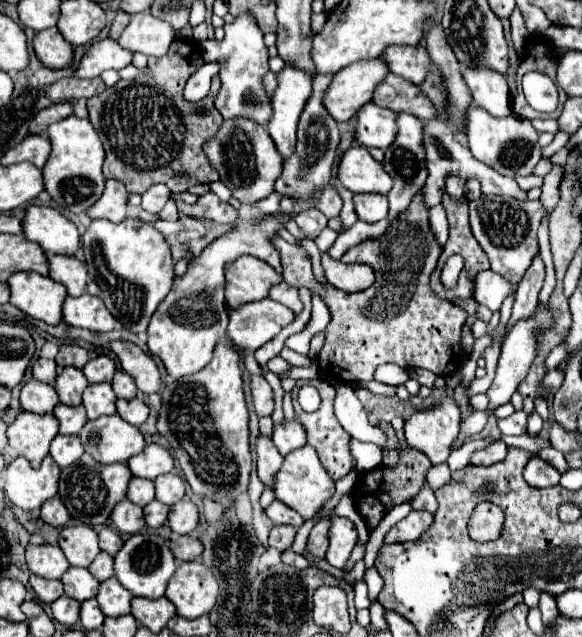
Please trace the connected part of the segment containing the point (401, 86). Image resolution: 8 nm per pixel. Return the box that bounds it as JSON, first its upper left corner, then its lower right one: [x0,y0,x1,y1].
[373,73,433,121]

